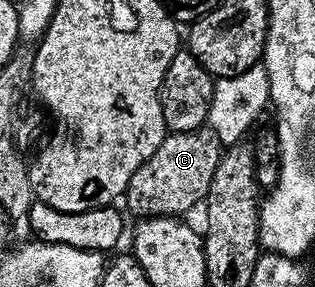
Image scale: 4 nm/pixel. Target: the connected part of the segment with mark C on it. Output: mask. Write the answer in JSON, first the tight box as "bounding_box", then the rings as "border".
{"bounding_box":[126,125,222,217],"border":[[[205,125],[196,131],[174,131],[165,134],[162,145],[136,170],[128,181],[126,200],[136,217],[166,215],[180,217],[196,202],[199,204],[210,189],[214,169],[222,154],[220,138]]]}

